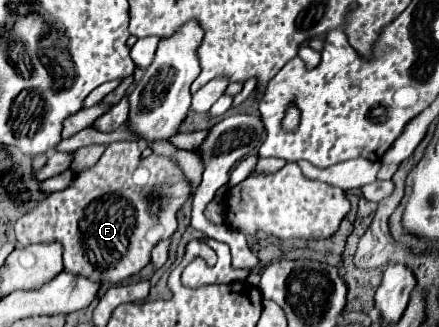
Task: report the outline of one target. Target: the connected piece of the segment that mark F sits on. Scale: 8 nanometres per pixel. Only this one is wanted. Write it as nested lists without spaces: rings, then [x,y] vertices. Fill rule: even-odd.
[[[122,141],[112,143],[106,147],[104,155],[98,163],[90,169],[76,173],[74,181],[56,193],[50,193],[38,207],[30,209],[16,221],[16,239],[18,243],[32,245],[32,243],[52,243],[60,241],[64,245],[64,269],[74,275],[84,275],[92,281],[102,283],[122,283],[124,279],[136,275],[144,265],[150,263],[150,253],[158,241],[172,237],[178,229],[178,211],[184,201],[194,193],[190,181],[184,177],[182,169],[172,157],[164,155],[150,155],[142,157],[142,151],[136,141]],[[138,167],[146,167],[150,171],[150,179],[144,187],[132,185],[132,173]]]

